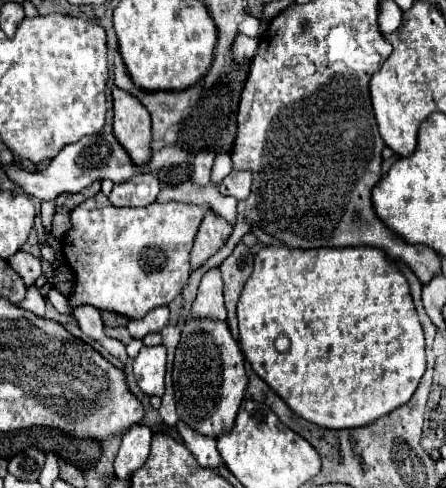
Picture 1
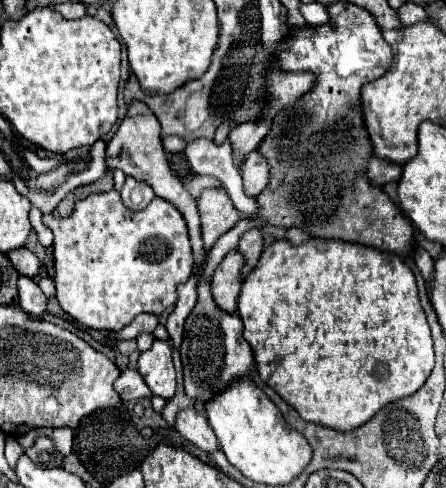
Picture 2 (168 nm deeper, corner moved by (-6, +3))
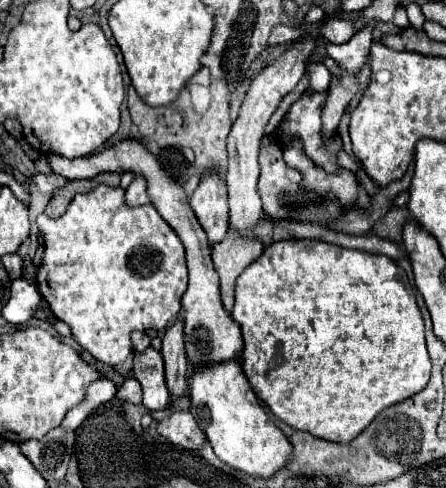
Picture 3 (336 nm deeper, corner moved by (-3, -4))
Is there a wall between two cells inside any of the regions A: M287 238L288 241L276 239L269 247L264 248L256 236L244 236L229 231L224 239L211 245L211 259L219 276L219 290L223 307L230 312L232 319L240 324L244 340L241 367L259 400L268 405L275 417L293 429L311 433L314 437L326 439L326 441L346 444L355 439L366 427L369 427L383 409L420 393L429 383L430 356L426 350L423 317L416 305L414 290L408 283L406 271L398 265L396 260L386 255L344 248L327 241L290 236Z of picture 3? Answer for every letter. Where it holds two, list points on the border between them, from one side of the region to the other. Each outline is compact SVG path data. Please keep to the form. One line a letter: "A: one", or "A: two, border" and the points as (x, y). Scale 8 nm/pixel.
A: two, border (265, 248), (236, 278), (231, 312)

